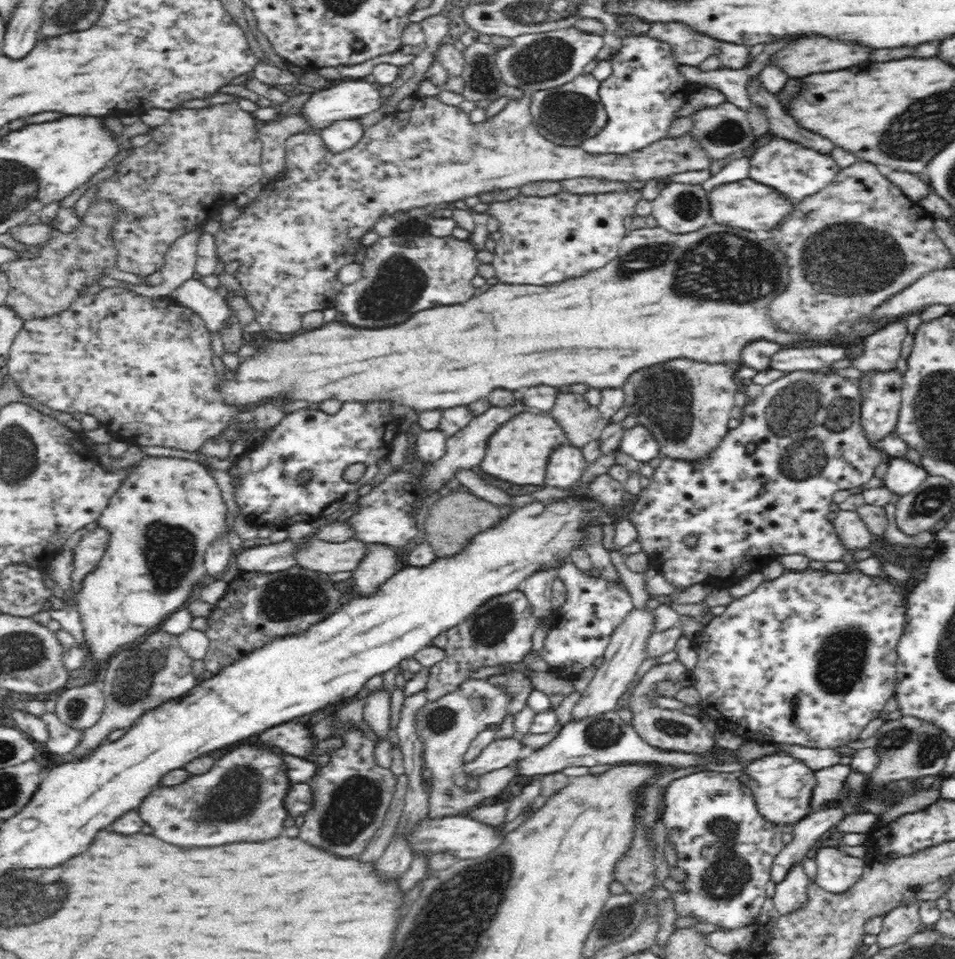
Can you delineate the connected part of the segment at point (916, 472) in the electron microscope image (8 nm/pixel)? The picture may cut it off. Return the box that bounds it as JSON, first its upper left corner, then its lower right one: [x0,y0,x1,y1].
[884,458,929,497]

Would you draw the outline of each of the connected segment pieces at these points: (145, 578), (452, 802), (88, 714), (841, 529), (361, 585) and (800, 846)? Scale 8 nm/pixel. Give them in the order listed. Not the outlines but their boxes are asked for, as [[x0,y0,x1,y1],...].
[[77,455,228,666],[418,677,518,821],[55,681,105,730],[833,510,872,550],[354,544,400,598],[771,804,848,883]]

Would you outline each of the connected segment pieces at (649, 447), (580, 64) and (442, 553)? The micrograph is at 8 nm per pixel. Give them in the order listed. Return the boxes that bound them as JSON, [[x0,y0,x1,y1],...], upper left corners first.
[[618,424,660,463],[496,27,604,96],[424,491,510,558]]

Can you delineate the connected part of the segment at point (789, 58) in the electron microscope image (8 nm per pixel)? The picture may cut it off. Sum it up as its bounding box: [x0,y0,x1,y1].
[776,34,874,76]

